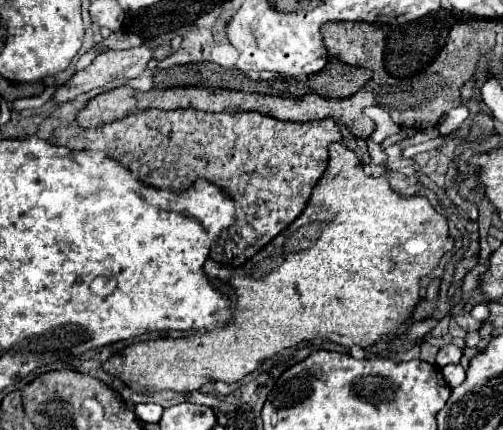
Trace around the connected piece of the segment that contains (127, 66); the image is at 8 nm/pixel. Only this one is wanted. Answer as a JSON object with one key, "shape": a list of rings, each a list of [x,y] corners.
{"shape":[[[149,40],[129,50],[103,52],[87,68],[73,74],[73,78],[67,84],[59,86],[55,92],[55,100],[63,104],[67,100],[77,98],[83,92],[101,88],[111,80],[137,78],[147,68],[147,62],[151,58],[153,58],[153,46],[149,44]]]}

